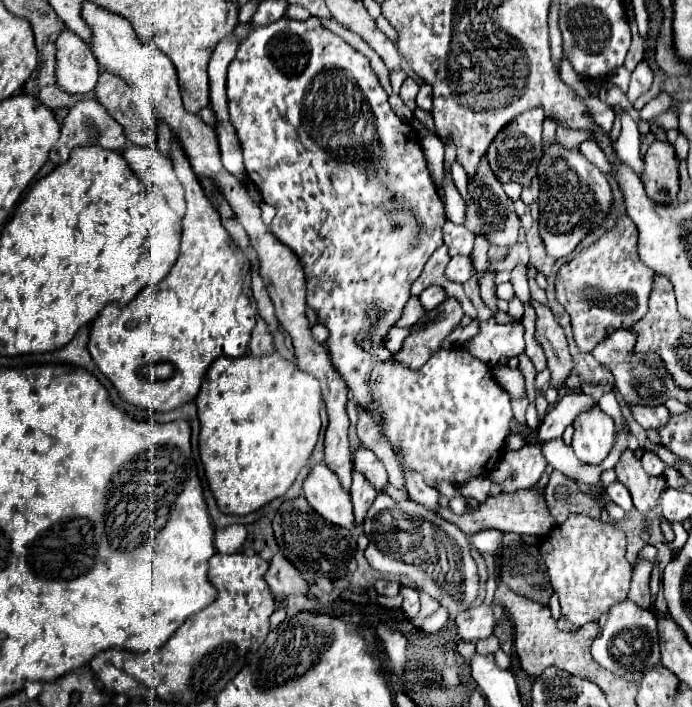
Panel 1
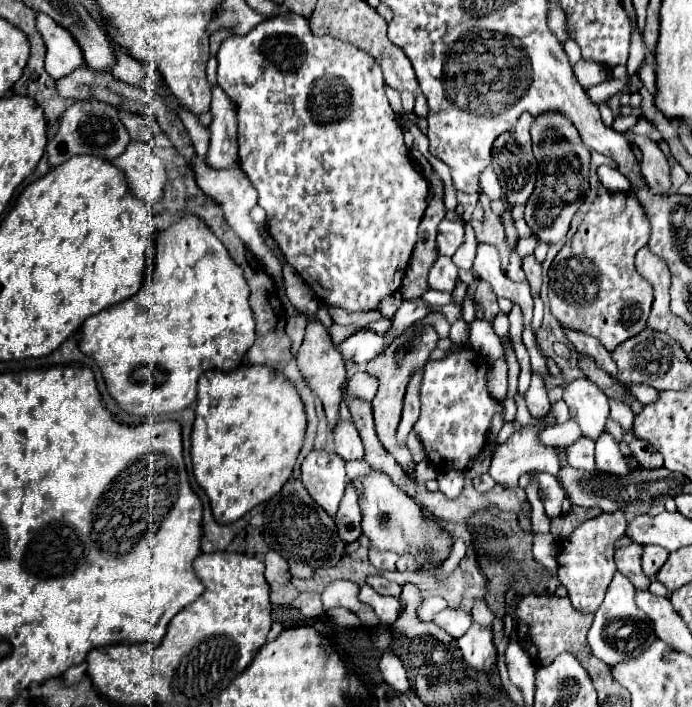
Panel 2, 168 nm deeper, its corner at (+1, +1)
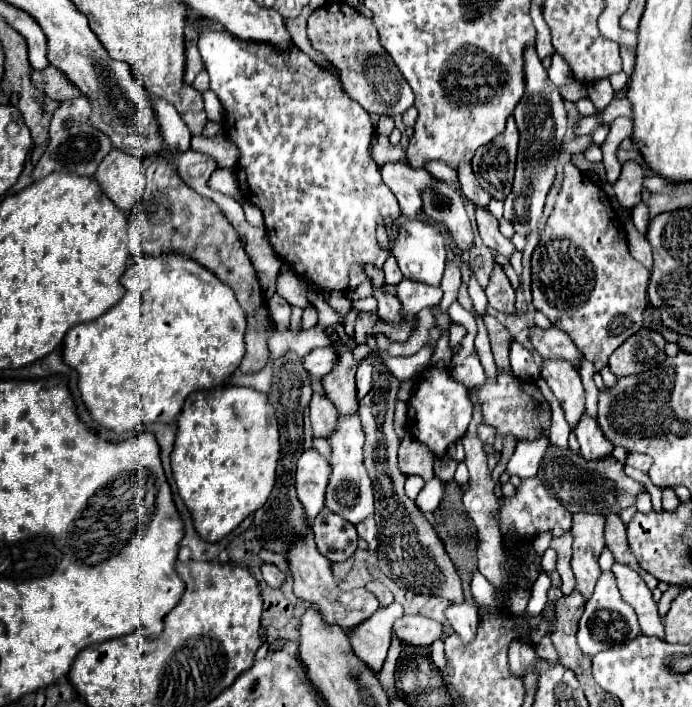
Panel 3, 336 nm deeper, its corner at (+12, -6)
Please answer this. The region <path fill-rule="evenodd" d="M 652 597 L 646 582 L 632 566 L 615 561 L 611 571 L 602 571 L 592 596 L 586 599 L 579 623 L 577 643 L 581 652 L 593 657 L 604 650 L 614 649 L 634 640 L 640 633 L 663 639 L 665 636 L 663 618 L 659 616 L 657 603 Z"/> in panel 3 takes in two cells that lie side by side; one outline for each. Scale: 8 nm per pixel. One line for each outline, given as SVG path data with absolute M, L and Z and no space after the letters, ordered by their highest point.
M615 561L611 571L624 602L632 606L636 612L641 633L663 639L665 636L663 618L659 616L652 592L637 569Z
M602 571L598 577L592 596L586 599L583 616L577 632L577 643L584 655L593 657L604 650L614 649L621 644L634 640L640 634L640 625L637 615L622 598L617 588L617 582L612 571Z

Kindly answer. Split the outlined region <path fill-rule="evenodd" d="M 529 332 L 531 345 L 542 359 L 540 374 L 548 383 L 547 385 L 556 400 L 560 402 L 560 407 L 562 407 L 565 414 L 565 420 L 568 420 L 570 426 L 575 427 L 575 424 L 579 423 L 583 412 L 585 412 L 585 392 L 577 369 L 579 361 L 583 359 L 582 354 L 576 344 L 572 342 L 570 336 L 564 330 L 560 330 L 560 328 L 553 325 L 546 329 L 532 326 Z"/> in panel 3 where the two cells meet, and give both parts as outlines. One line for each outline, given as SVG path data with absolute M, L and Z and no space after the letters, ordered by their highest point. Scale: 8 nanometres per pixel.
M553 325L546 329L532 326L529 332L531 345L541 359L569 360L569 363L574 364L574 367L577 367L579 361L583 359L580 350L564 330L560 330Z
M544 358L540 374L560 402L565 420L575 427L585 412L585 392L577 367L569 360Z

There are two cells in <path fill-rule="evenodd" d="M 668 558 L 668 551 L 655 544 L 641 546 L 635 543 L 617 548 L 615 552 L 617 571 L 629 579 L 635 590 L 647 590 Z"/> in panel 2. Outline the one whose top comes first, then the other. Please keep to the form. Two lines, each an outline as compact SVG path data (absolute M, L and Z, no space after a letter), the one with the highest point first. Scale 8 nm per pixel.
M636 543L628 547L617 548L615 552L617 571L629 579L635 590L647 590L651 583L642 568L643 553L643 546Z
M655 544L644 545L643 551L642 568L645 576L652 582L663 565L666 564L669 553L664 547Z

